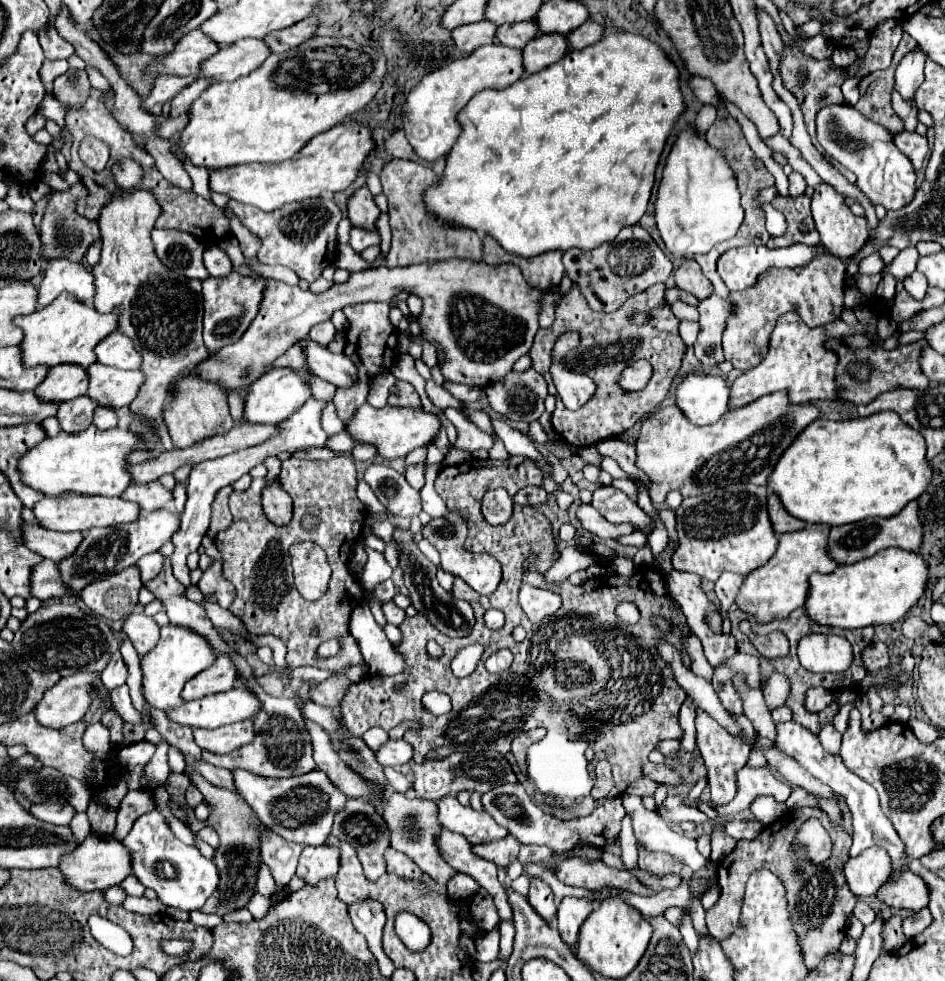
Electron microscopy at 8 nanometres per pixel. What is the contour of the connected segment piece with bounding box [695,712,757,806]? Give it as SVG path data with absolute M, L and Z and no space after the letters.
M697 712L697 718L695 718L697 746L699 746L701 758L703 758L705 768L707 768L707 782L711 788L713 806L727 806L735 798L735 794L737 794L737 772L743 766L747 766L747 760L751 756L749 740L757 738L755 728L745 714L735 716L735 720L739 720L741 736L731 736L731 732L727 732L727 728L723 728L717 720L711 720L711 716L707 716L707 712Z

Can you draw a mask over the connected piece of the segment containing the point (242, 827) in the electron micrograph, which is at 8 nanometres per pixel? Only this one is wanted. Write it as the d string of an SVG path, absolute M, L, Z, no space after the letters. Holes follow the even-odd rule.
M193 772L191 782L201 790L201 794L205 796L205 800L213 806L213 812L207 820L207 824L215 826L219 836L221 836L221 846L215 852L215 864L219 868L219 888L217 892L207 900L207 904L203 906L203 910L195 910L189 912L189 922L195 926L207 926L209 930L215 928L217 924L221 924L221 916L237 910L241 906L247 906L253 890L255 890L255 880L257 880L257 866L259 866L259 838L257 838L257 830L251 828L253 824L253 814L251 808L247 806L247 802L235 794L229 792L225 788L217 788L213 784L209 784L203 776L199 776L197 772ZM219 914L219 916L217 916Z

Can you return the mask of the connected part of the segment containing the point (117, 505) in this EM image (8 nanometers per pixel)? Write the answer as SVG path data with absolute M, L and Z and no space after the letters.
M61 496L59 500L43 498L33 508L35 518L43 528L57 530L57 532L83 532L93 526L115 526L125 522L135 522L141 514L139 504L121 500L121 498L105 498L105 496Z

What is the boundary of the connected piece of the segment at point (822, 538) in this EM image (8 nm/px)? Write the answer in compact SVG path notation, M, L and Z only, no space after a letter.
M807 524L799 532L785 532L779 536L779 548L771 556L771 560L745 576L743 588L735 600L735 604L757 618L757 622L765 624L773 618L787 618L793 610L801 608L807 600L809 592L809 576L813 572L833 572L839 568L831 556L827 556L827 536L829 524Z

